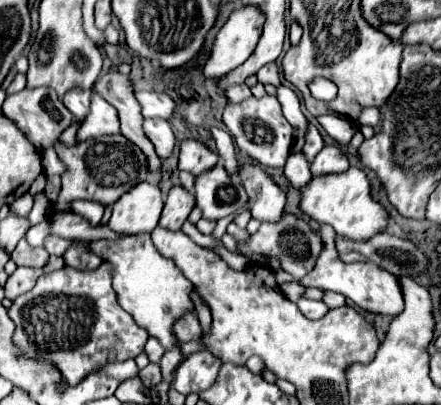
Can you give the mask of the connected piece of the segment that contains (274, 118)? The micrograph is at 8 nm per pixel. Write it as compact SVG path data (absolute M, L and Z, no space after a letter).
M261 97L261 99L247 99L235 105L227 105L223 111L223 123L229 131L229 135L233 137L235 145L247 153L251 159L259 161L265 167L283 167L287 157L289 157L289 149L293 145L293 135L291 135L291 127L285 121L283 113L281 113L281 105L277 101L277 97Z

